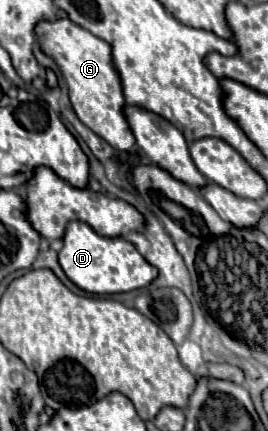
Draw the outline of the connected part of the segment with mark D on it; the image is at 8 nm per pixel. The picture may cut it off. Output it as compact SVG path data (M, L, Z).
M70 222L66 226L66 234L62 238L64 246L58 254L60 266L66 276L82 290L90 294L116 294L130 292L142 286L148 286L156 276L156 268L144 260L144 256L124 238L106 238L98 236L84 222Z

